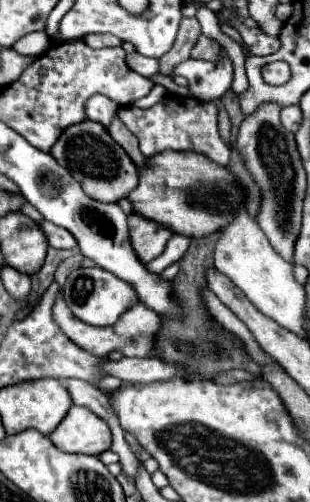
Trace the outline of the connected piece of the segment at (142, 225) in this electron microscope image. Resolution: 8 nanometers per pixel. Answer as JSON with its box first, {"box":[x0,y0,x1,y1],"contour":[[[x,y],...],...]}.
{"box":[128,215,172,263],"contour":[[[128,215],[128,231],[130,231],[132,249],[134,249],[136,257],[140,257],[140,261],[144,261],[144,263],[156,259],[164,251],[166,241],[172,235],[172,231],[168,231],[148,219],[142,219],[138,215]]]}

